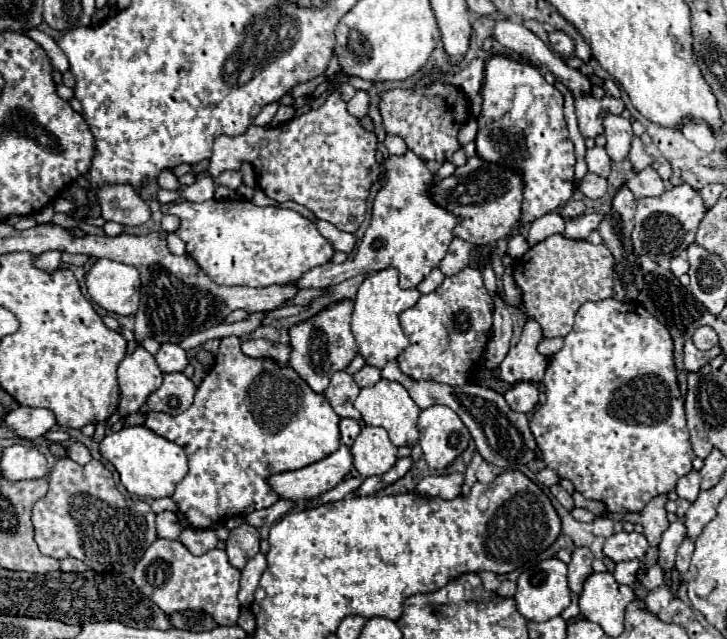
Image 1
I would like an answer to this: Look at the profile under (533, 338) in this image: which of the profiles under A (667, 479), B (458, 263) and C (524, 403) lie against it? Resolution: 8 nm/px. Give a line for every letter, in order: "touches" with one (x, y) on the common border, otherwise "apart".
A: touches (544, 371)
B: apart
C: touches (526, 381)

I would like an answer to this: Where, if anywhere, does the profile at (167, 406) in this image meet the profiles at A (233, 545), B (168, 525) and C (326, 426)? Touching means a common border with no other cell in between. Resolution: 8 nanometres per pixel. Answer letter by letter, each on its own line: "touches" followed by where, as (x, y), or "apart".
A: apart
B: apart
C: touches (176, 414)

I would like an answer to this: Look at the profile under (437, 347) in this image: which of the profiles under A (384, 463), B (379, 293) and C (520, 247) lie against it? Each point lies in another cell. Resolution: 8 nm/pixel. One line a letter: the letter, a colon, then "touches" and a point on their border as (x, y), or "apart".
A: apart
B: touches (403, 329)
C: apart

